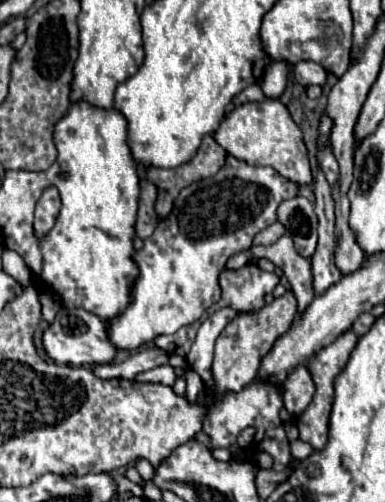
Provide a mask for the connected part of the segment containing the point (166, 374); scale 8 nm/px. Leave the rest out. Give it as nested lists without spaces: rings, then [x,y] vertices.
[[[166,364],[166,366],[158,366],[154,370],[140,372],[140,374],[136,374],[134,380],[136,382],[160,382],[164,386],[172,386],[174,380],[176,380],[176,372],[174,372],[174,368],[170,364]]]

